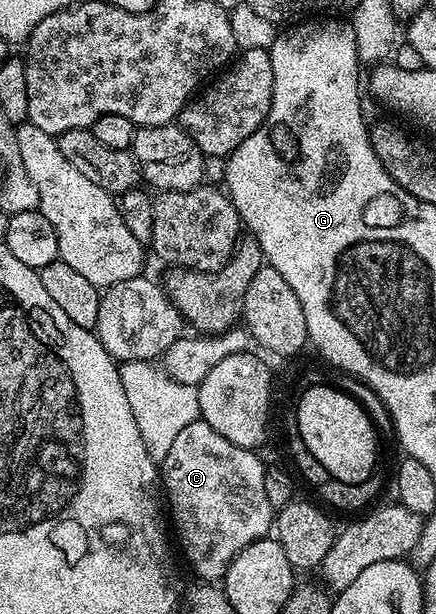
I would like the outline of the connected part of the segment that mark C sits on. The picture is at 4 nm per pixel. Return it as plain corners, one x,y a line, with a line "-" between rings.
198,420
174,439
166,459
159,462
158,477
162,489
168,492
166,509
170,514
170,525
176,528
180,549
188,565
201,577
201,582
216,583
224,578
228,564
250,543
265,540
274,529
274,508
266,495
266,465
260,462
259,452
235,446
229,439
210,427
210,423

